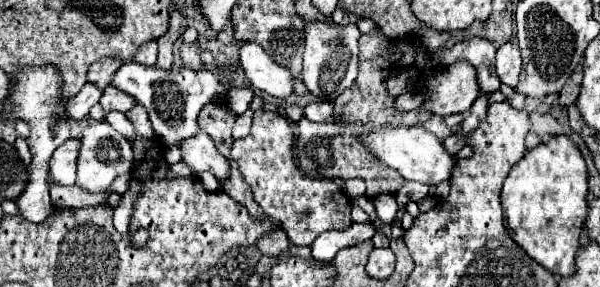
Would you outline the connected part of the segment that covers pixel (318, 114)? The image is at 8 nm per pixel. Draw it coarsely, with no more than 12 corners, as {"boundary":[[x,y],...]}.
{"boundary":[[312,102],[304,116],[312,122],[334,122],[332,102]]}

